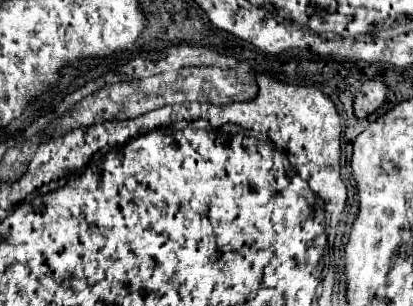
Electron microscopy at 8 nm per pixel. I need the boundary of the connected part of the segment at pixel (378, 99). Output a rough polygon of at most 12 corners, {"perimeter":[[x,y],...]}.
{"perimeter":[[364,82],[354,96],[358,120],[386,102],[386,84]]}

